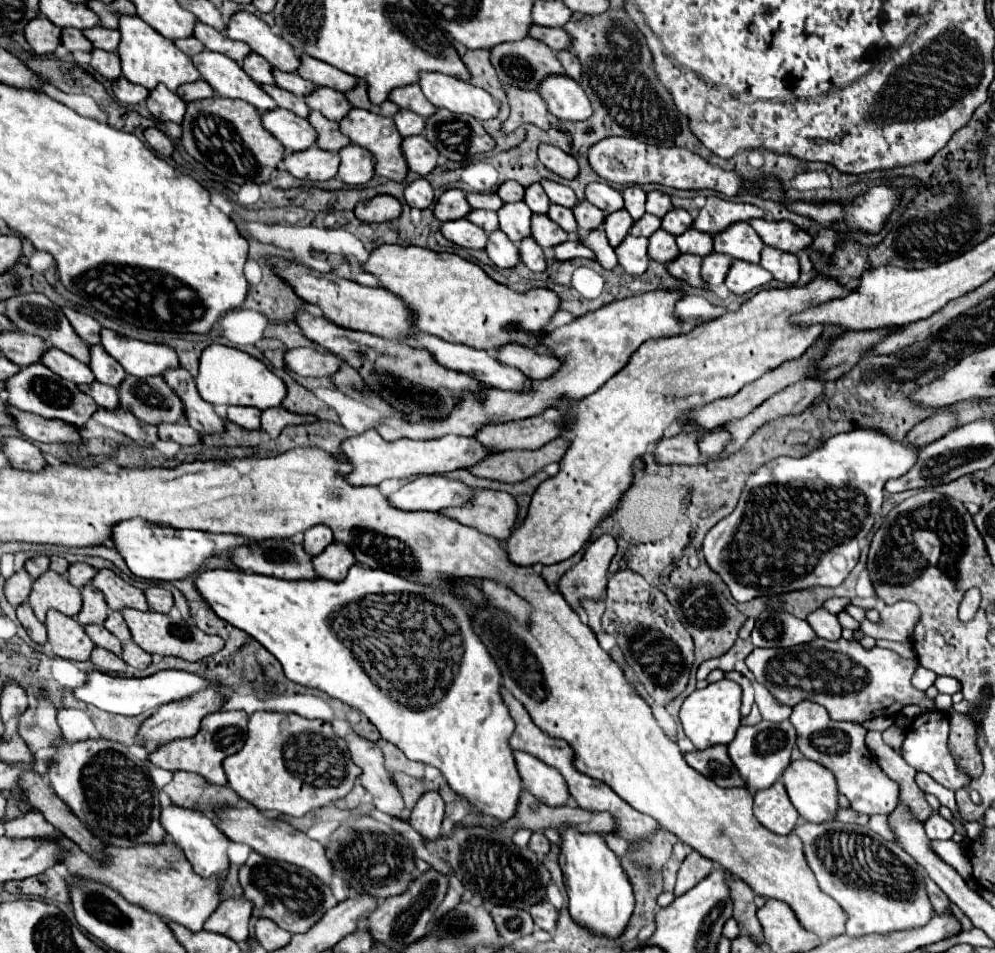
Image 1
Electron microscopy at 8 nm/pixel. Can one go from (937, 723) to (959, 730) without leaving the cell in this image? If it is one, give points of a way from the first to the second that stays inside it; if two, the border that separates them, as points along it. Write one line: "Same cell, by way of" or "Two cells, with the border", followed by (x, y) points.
Two cells, with the border (948, 714), (950, 724), (948, 746), (950, 753), (958, 763), (958, 768), (965, 775), (970, 776), (972, 780)

